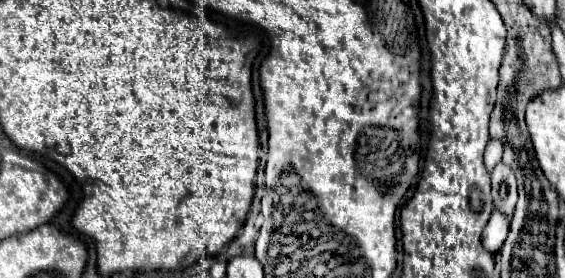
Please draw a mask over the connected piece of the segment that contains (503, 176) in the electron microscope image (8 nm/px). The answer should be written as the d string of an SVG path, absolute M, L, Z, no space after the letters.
M496 169L492 173L492 187L494 187L494 207L502 209L502 213L512 217L518 193L516 193L516 179L510 173L510 169Z

